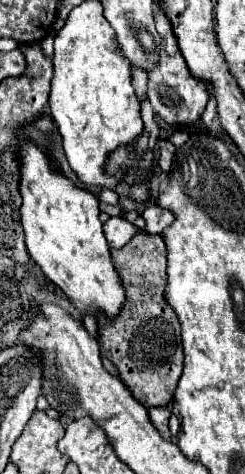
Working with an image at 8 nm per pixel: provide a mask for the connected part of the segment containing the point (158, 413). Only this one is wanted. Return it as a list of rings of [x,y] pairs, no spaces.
[[[160,406],[160,408],[148,408],[150,420],[156,426],[156,430],[160,432],[160,436],[164,440],[170,440],[170,430],[168,430],[168,420],[170,420],[170,408],[168,406]]]

